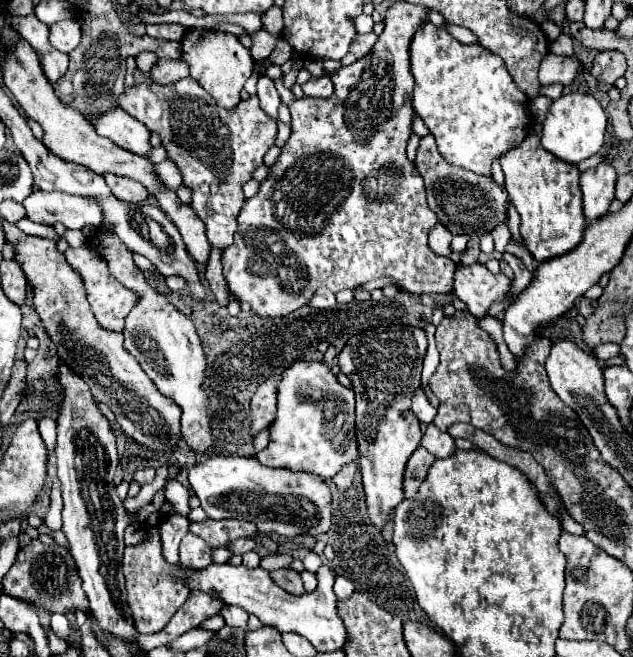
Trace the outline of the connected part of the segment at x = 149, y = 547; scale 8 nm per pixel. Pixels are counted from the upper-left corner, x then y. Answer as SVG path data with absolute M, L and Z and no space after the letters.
M159 526L147 528L147 540L139 542L137 546L127 546L125 556L123 556L123 572L125 572L125 586L127 586L127 602L133 610L133 620L139 632L143 634L157 634L161 632L167 622L173 618L173 614L179 610L179 606L187 600L189 588L185 582L177 582L173 574L177 570L195 570L187 568L181 562L167 562L163 556L161 548L161 538L159 538Z

